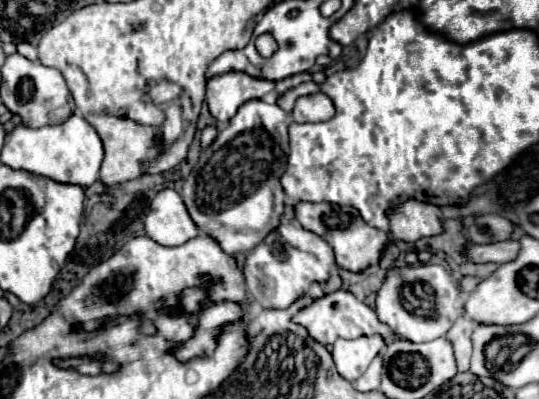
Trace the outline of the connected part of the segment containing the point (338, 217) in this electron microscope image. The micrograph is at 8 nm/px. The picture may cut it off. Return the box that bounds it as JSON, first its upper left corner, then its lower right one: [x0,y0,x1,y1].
[294,201,388,273]

